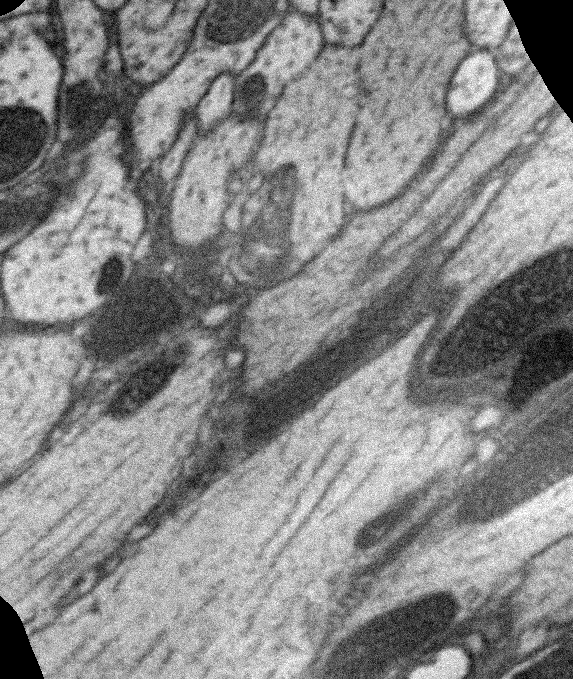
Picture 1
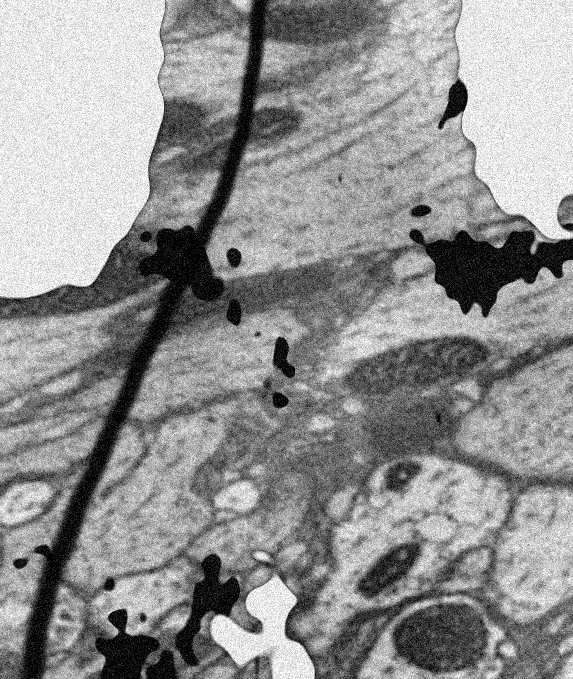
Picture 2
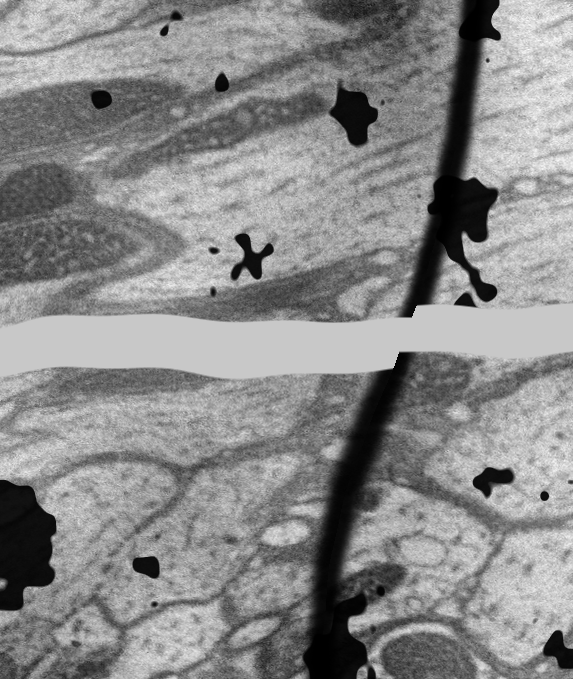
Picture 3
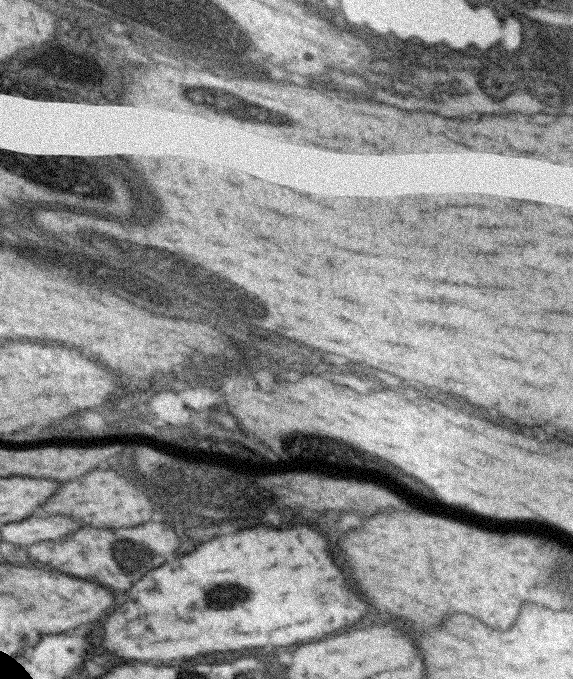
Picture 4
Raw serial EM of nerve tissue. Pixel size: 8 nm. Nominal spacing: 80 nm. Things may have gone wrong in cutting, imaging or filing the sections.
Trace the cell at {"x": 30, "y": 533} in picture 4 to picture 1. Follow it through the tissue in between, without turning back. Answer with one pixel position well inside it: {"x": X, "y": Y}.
{"x": 217, "y": 104}

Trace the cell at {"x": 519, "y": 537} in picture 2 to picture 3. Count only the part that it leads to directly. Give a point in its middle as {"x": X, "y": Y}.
{"x": 528, "y": 601}

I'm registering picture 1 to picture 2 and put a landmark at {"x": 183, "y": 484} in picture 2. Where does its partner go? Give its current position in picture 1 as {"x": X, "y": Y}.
{"x": 301, "y": 166}

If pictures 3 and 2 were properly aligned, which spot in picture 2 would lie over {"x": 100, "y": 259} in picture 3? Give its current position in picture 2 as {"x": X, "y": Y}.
{"x": 115, "y": 293}

